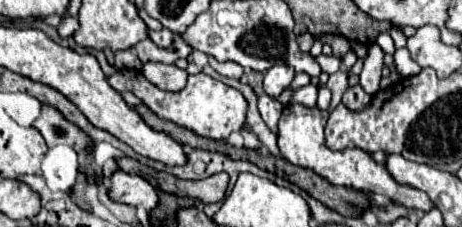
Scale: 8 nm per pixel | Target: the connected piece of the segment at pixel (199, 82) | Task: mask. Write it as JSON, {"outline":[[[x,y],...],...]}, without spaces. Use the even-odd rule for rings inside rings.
{"outline":[[[119,70],[109,78],[109,84],[119,90],[119,92],[133,92],[149,110],[153,110],[159,118],[165,118],[169,122],[175,122],[177,126],[185,126],[187,130],[193,130],[195,134],[211,140],[227,140],[227,136],[235,130],[241,130],[245,124],[245,112],[247,112],[247,102],[231,86],[225,86],[219,80],[213,80],[209,76],[195,74],[189,76],[187,86],[181,92],[163,92],[155,88],[151,82],[145,80],[145,76],[139,70]]]}

